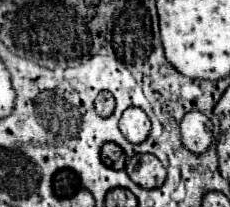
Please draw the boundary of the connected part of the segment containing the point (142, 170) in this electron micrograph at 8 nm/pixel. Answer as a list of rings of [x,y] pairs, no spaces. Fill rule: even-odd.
[[[137,154],[125,166],[129,178],[143,188],[159,188],[167,176],[167,170],[153,154]]]

